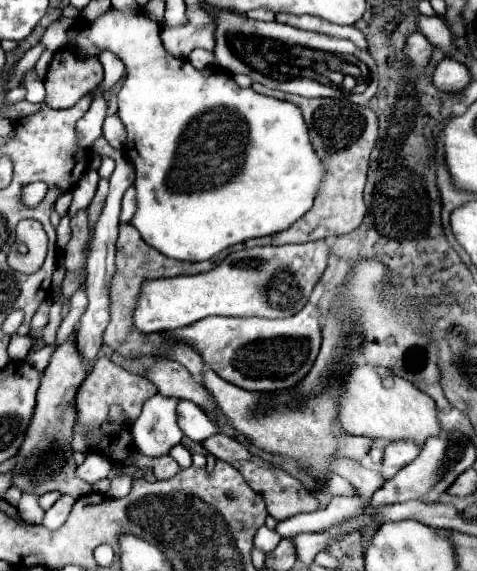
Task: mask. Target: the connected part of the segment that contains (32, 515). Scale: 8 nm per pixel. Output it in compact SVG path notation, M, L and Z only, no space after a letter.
M22 494L20 502L18 502L18 514L24 522L30 522L30 524L40 524L42 518L44 518L44 510L40 508L38 504L38 498L36 496L30 496L30 494Z

